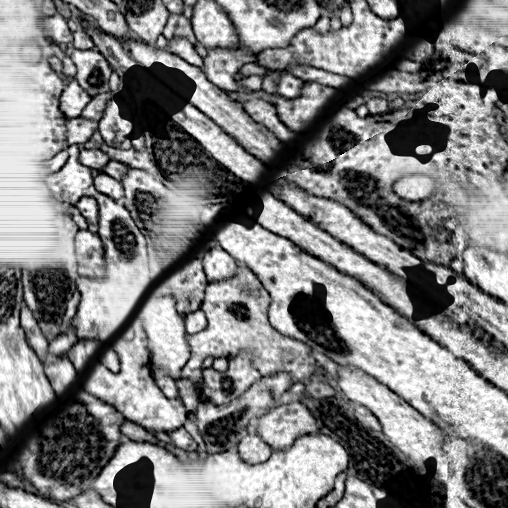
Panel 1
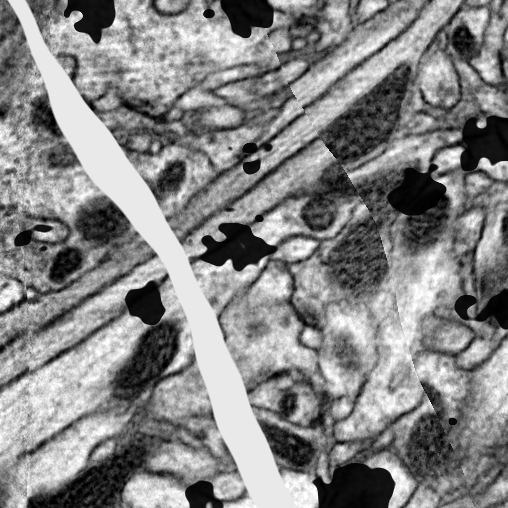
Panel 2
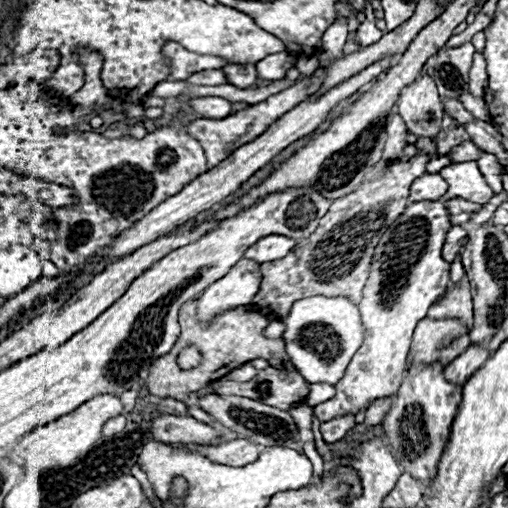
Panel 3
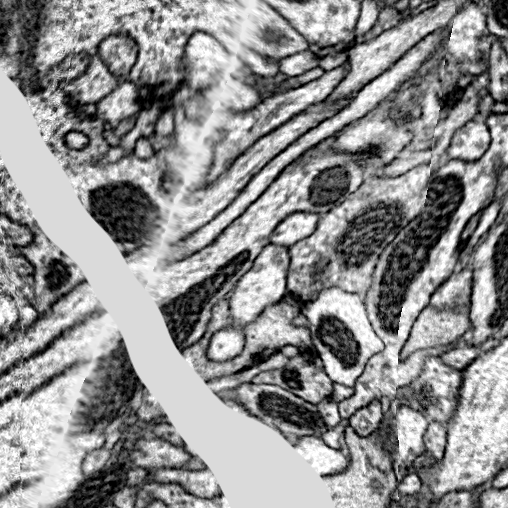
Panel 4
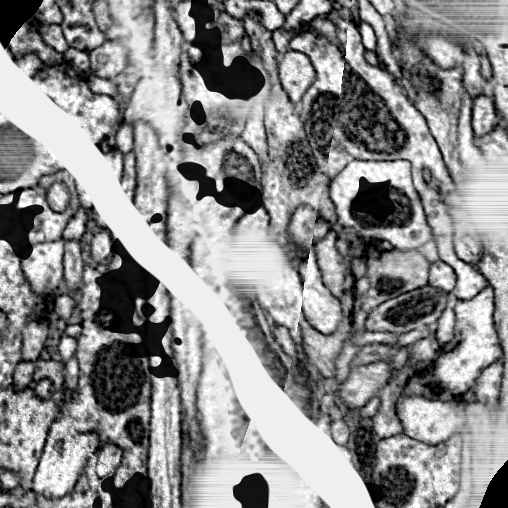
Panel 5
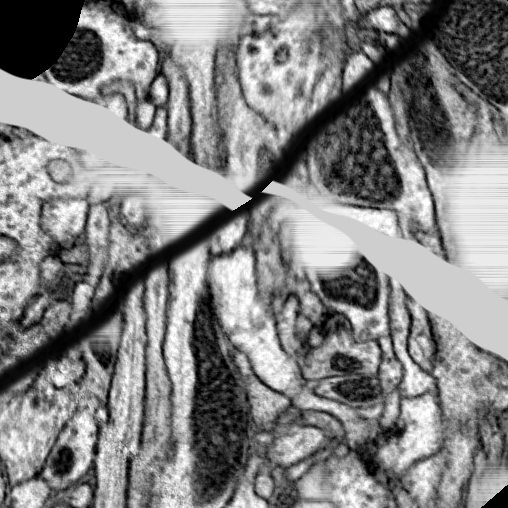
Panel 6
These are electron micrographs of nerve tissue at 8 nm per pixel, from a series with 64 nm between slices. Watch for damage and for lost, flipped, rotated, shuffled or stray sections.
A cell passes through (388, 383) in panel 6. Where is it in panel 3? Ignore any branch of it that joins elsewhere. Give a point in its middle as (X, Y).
(302, 414)

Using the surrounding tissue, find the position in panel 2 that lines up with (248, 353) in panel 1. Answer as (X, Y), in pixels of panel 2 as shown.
(254, 373)

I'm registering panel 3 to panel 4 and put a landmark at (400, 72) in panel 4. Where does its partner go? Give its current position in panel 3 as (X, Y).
(366, 89)

